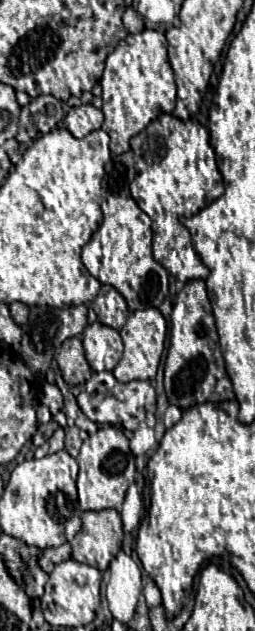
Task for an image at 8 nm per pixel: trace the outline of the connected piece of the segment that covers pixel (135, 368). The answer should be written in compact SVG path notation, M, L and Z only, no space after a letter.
M154 307L150 309L138 309L134 311L126 325L120 329L122 341L124 341L124 355L120 359L120 363L114 367L114 377L122 383L134 381L134 379L154 379L156 371L158 371L158 363L162 357L162 351L165 350L168 328L166 320L162 317L162 313Z

